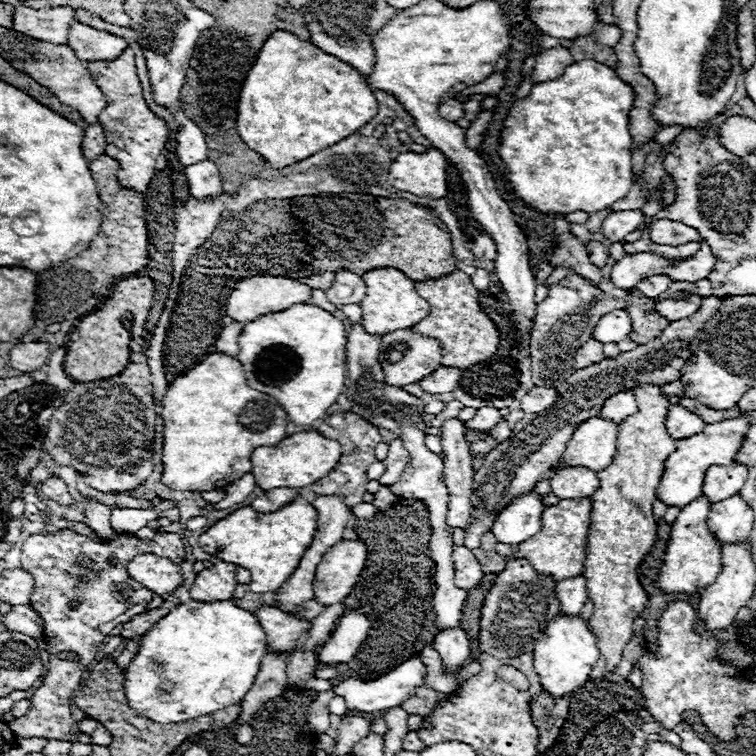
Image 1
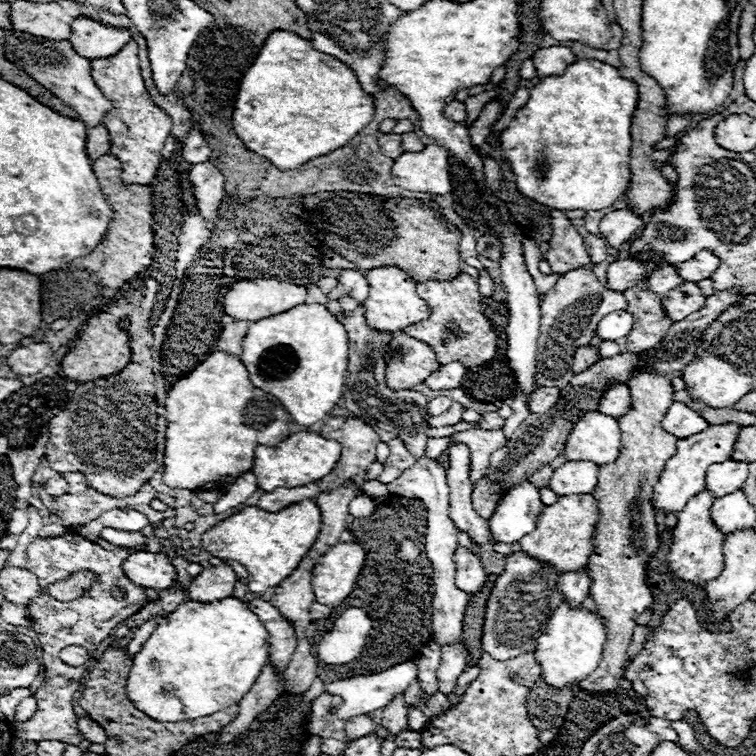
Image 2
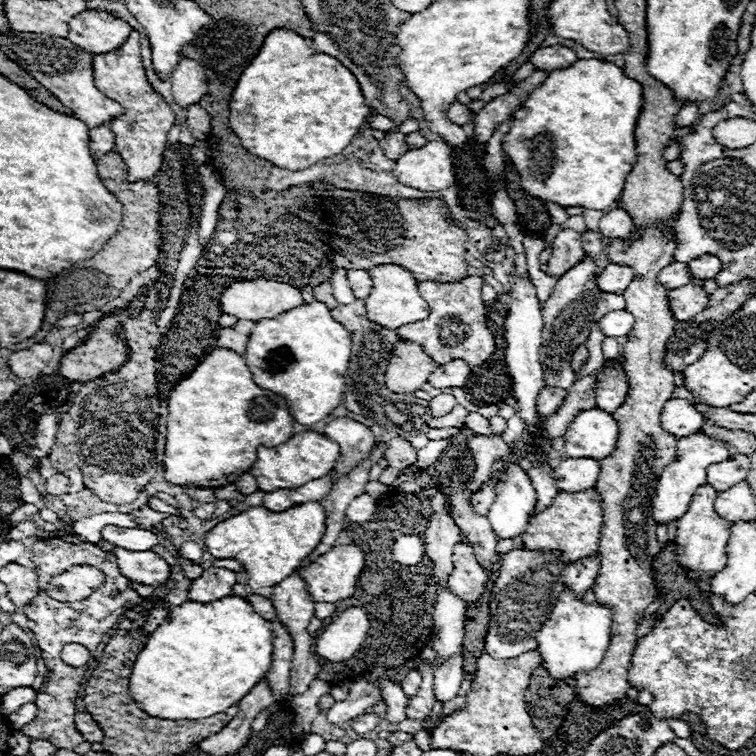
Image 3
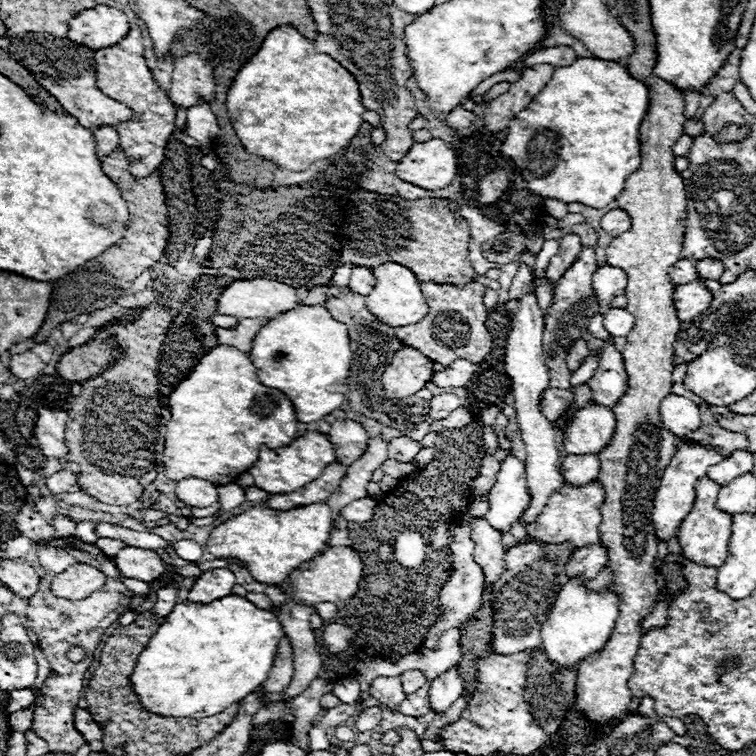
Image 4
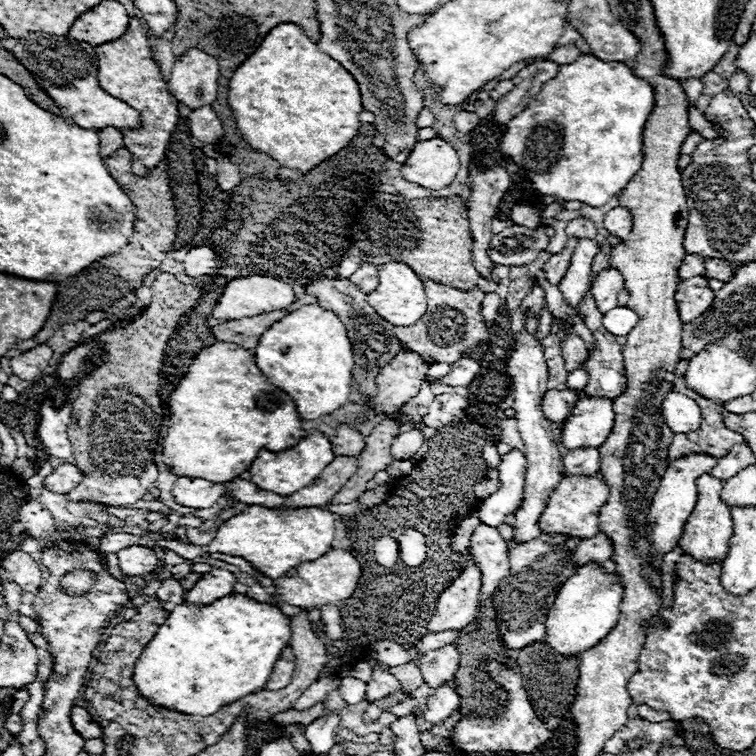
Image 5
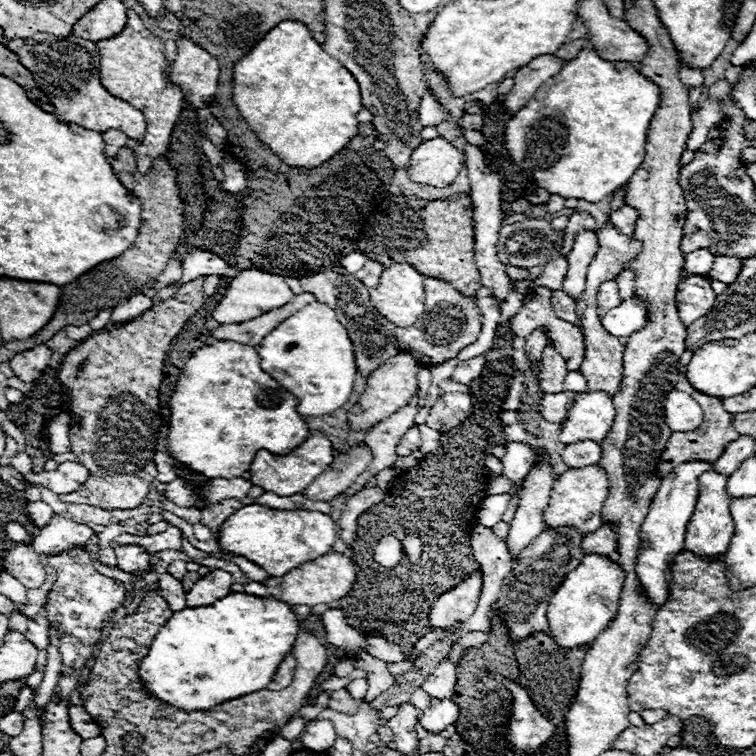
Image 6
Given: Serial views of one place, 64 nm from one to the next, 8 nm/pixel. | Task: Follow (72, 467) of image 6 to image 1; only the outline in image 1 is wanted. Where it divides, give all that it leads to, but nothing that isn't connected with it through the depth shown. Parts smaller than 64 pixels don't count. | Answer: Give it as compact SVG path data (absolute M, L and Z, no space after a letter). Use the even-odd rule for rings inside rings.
M50 476L46 482L40 484L40 492L48 496L50 500L60 502L62 506L70 506L72 502L72 496L68 494L68 486L60 478L54 478L54 476Z

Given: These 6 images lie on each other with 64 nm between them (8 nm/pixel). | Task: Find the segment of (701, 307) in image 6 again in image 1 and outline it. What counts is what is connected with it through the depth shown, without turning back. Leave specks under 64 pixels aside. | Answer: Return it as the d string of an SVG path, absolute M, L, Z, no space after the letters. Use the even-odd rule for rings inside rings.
M672 282L662 296L656 296L656 312L668 322L676 322L698 312L702 296L696 294L696 284L692 282Z

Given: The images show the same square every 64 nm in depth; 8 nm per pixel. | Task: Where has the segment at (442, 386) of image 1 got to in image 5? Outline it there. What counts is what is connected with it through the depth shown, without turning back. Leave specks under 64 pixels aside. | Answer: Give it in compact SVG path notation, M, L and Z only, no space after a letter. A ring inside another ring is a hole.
M460 358L458 362L452 364L452 370L440 378L440 382L446 386L468 386L478 374L478 370L480 362L474 362L470 358Z

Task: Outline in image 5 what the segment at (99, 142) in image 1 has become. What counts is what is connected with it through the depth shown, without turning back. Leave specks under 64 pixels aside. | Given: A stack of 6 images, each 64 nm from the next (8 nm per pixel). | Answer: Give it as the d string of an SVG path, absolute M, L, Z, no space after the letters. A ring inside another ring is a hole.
M102 128L98 130L98 138L100 138L100 156L108 158L112 156L118 148L122 148L122 132L118 128Z

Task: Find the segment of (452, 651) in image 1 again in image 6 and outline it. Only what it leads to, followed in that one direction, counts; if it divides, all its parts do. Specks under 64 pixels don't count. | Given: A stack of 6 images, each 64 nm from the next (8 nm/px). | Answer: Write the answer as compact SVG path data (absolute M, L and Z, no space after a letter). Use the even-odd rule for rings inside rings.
M452 698L450 700L432 700L430 706L424 710L420 724L428 732L440 732L448 724L456 722L456 718L458 718L458 704Z

